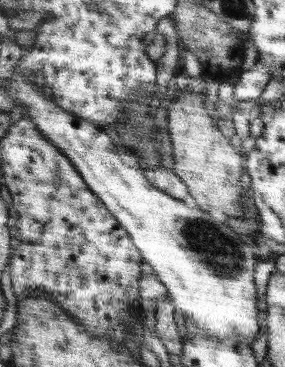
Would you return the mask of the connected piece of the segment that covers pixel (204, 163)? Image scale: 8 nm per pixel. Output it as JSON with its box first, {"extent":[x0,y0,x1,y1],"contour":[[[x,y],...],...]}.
{"extent":[167,94,246,216],"contour":[[[184,94],[177,97],[167,108],[168,134],[172,144],[174,171],[188,187],[188,193],[204,211],[217,208],[228,216],[242,216],[240,198],[246,190],[240,185],[240,177],[244,172],[244,158],[228,144],[229,138],[222,136],[208,116],[204,102],[198,94]]]}

